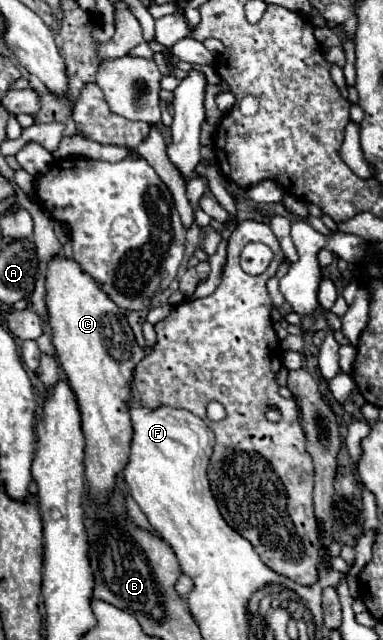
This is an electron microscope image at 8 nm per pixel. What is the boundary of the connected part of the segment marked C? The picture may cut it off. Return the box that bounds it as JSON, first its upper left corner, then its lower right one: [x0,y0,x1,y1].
[46,254,144,500]

